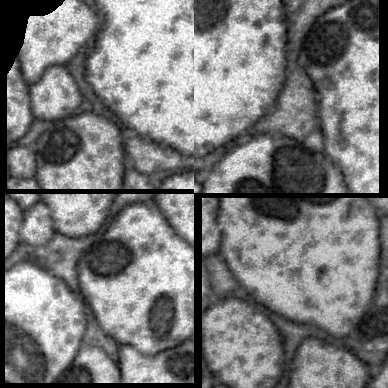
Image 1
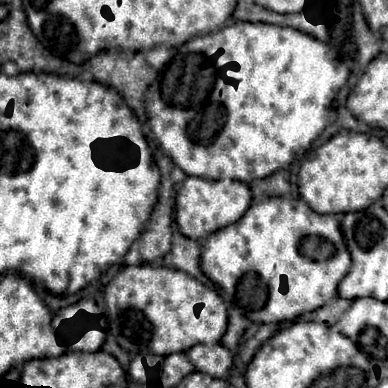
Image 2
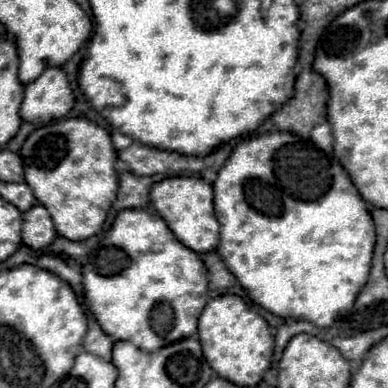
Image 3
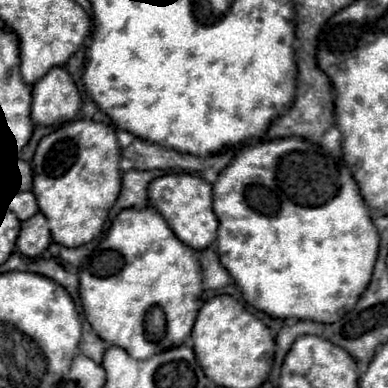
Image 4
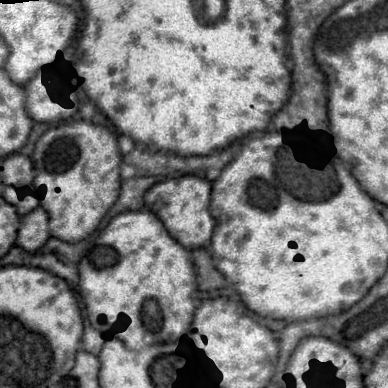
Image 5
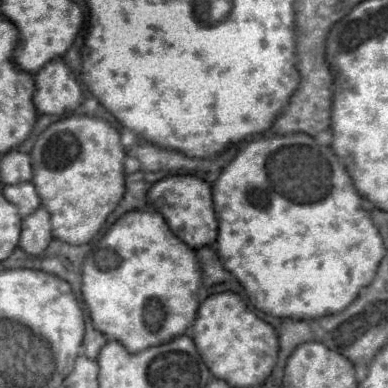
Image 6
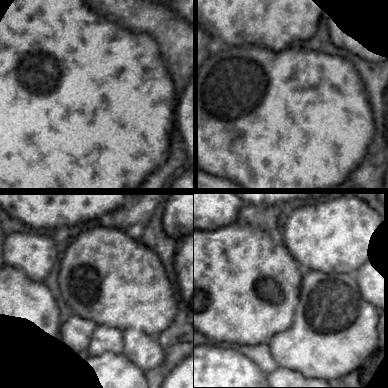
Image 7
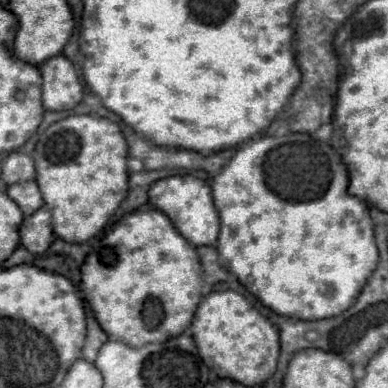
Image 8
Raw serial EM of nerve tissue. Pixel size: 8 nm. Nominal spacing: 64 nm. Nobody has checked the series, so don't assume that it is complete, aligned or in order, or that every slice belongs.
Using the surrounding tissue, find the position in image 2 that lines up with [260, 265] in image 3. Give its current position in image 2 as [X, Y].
[270, 141]

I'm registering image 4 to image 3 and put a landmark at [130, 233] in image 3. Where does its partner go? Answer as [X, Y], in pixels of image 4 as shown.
[128, 234]

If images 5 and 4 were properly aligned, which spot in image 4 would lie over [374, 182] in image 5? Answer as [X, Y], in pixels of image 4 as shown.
[374, 186]

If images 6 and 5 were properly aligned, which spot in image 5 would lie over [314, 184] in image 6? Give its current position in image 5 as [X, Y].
[319, 183]

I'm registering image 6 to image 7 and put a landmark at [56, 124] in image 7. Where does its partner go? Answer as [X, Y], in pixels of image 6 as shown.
[177, 45]

